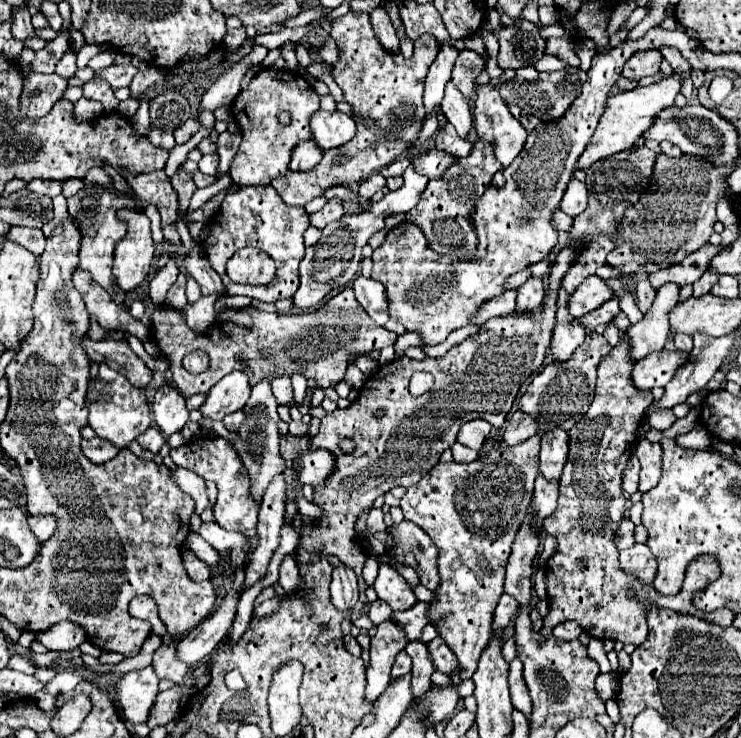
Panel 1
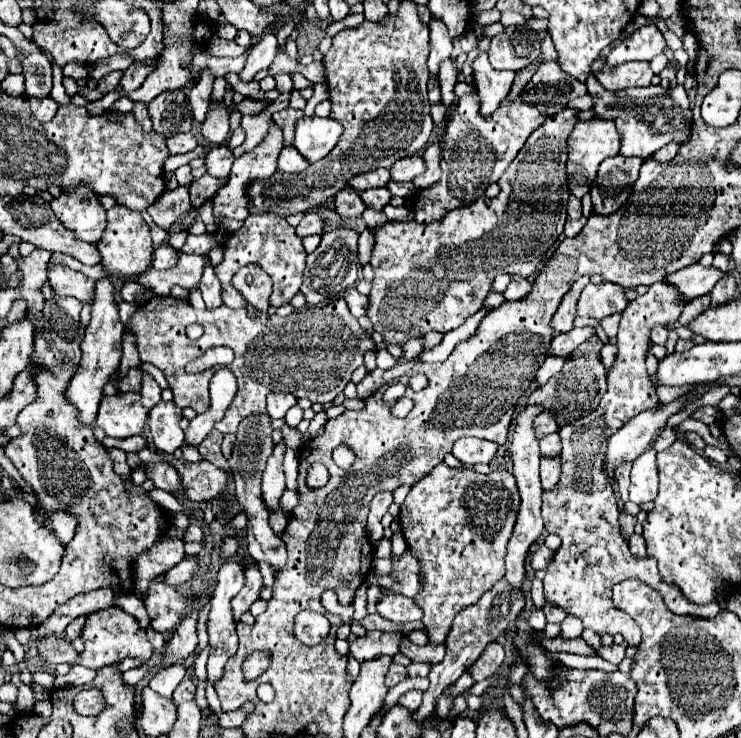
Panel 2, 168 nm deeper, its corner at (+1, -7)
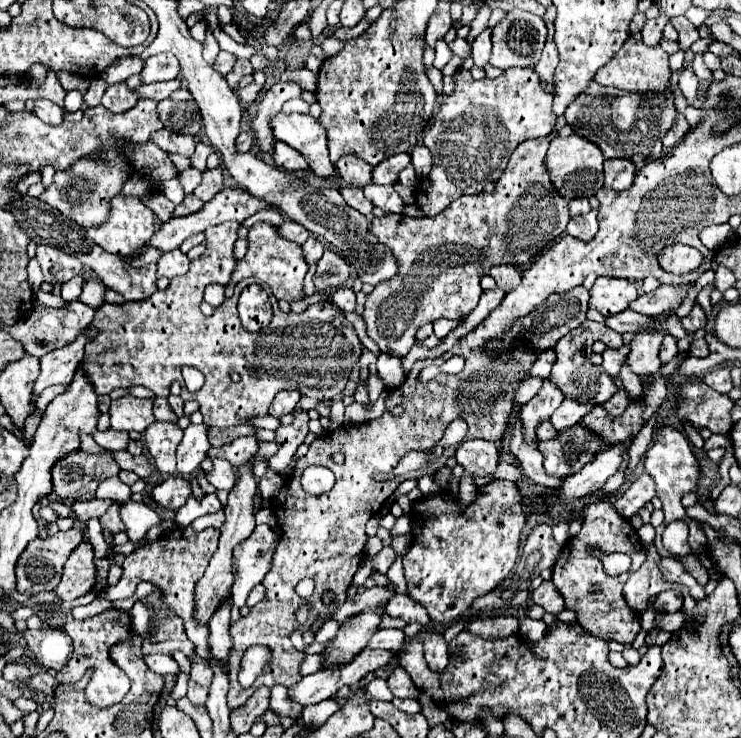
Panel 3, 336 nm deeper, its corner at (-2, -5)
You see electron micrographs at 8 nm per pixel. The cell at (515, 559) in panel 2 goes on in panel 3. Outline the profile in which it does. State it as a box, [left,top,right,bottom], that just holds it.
[518,379,564,445]

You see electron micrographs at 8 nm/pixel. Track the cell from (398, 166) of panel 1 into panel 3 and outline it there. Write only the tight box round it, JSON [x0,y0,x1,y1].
[336,155,374,189]

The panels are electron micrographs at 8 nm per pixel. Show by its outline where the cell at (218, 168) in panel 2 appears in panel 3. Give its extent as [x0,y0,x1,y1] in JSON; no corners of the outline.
[236,131,255,153]

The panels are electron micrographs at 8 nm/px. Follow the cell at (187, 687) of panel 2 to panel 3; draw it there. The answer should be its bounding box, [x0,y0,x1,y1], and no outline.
[190,663,212,687]

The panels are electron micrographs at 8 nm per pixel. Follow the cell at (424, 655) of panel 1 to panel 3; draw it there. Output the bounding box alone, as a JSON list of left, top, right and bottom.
[392,699,420,713]

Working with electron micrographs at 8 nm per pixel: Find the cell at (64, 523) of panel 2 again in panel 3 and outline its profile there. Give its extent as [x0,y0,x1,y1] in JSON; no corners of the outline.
[72,499,104,525]

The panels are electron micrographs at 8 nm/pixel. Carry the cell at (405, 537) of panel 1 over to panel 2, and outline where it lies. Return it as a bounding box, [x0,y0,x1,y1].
[383,549,421,597]

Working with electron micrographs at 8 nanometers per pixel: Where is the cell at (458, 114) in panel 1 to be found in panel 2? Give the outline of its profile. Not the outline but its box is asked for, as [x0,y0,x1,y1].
[439,61,457,107]

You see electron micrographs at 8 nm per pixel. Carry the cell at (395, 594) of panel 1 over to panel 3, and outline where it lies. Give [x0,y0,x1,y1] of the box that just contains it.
[386,595,430,625]

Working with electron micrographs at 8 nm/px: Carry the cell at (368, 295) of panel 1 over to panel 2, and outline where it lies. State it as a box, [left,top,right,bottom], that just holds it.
[343,287,369,317]

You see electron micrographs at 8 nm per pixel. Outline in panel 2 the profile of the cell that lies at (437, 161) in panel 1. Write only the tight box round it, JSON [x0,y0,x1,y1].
[389,155,425,181]

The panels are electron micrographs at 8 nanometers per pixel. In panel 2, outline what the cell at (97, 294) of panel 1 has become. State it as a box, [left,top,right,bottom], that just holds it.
[47,265,95,301]

